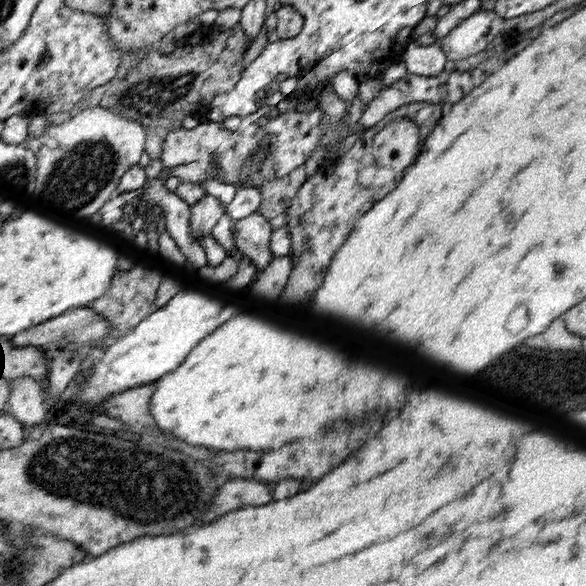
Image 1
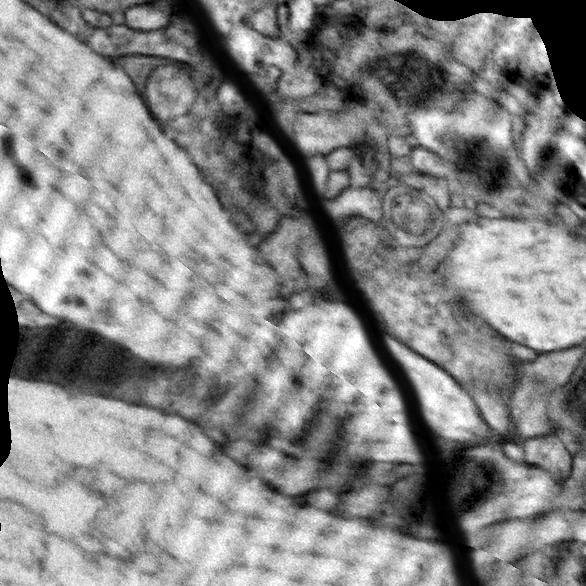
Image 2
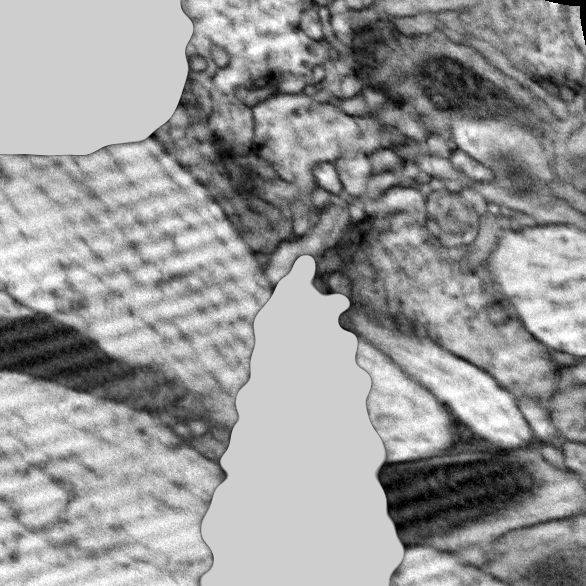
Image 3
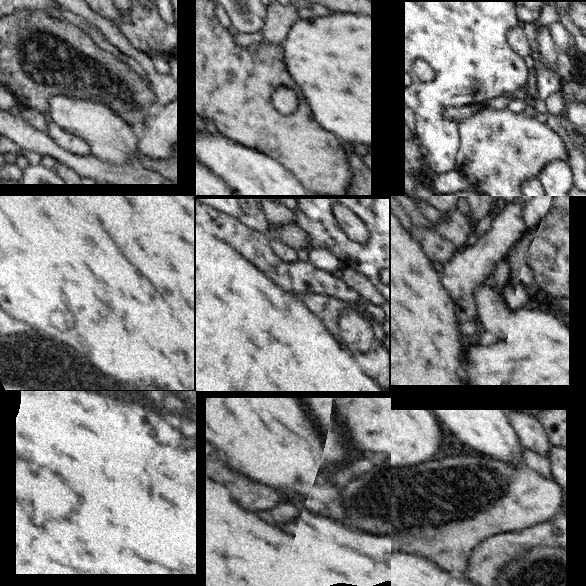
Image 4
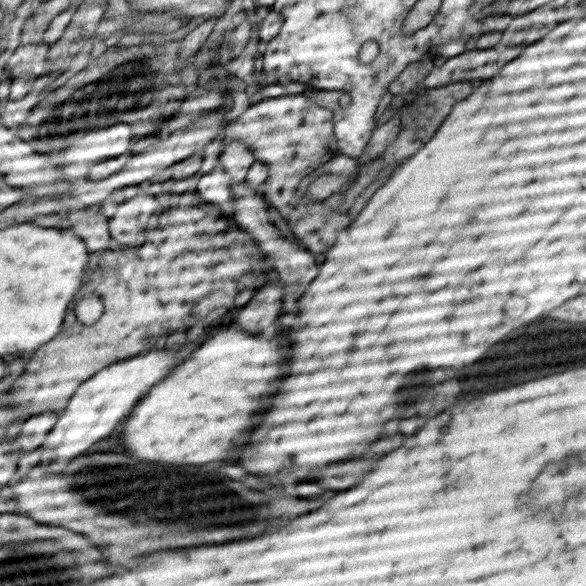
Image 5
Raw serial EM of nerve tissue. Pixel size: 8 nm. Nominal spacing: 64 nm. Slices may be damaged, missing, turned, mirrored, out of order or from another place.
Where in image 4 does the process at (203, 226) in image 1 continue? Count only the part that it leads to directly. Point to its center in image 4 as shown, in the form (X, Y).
(558, 180)

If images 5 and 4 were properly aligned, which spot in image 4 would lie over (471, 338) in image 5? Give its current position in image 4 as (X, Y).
(108, 352)

